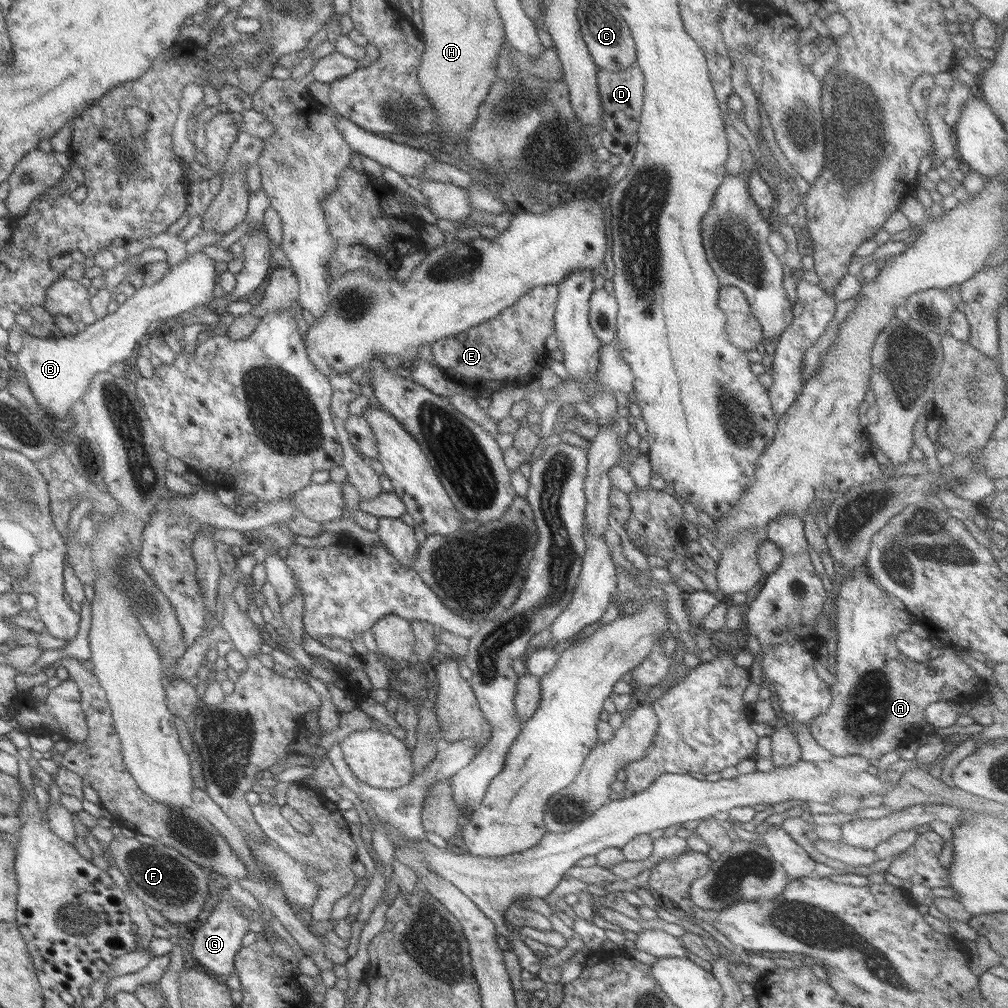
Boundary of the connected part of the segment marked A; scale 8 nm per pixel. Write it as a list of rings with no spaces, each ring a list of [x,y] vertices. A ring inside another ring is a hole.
[[[839,576],[837,595],[833,599],[832,627],[835,629],[835,684],[827,686],[830,704],[826,710],[806,724],[813,740],[833,757],[861,756],[868,766],[876,767],[883,754],[897,750],[906,742],[915,742],[921,729],[915,724],[923,720],[925,707],[933,702],[952,701],[957,696],[981,696],[987,692],[987,682],[979,680],[975,672],[951,648],[943,647],[941,654],[926,663],[911,661],[896,647],[897,633],[907,631],[909,614],[894,606],[873,580],[864,576]]]

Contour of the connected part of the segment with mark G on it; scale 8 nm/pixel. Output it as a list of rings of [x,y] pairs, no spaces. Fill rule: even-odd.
[[[226,895],[219,900],[205,922],[193,934],[194,940],[189,950],[200,969],[215,978],[233,974],[233,957],[239,950],[241,938],[248,931],[245,915],[235,909],[233,902],[234,899]]]

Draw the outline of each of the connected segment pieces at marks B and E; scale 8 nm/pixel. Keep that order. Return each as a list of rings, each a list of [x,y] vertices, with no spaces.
[[[203,253],[189,255],[186,260],[169,267],[169,272],[152,286],[141,286],[125,302],[117,306],[113,313],[107,313],[105,317],[87,325],[81,332],[63,337],[35,337],[28,333],[21,335],[21,348],[15,354],[16,369],[22,373],[23,379],[32,394],[34,401],[47,416],[48,422],[52,423],[67,414],[69,408],[81,396],[85,394],[89,380],[97,373],[107,372],[109,367],[126,361],[135,352],[140,343],[152,331],[169,318],[182,316],[185,312],[191,312],[196,306],[207,306],[212,298],[215,298],[218,290],[215,288],[214,279],[221,267]]]
[[[557,285],[531,288],[511,306],[495,315],[495,317],[479,323],[462,333],[446,337],[444,340],[431,344],[433,363],[449,380],[453,380],[455,383],[470,389],[505,381],[511,381],[511,384],[515,384],[515,386],[524,387],[533,380],[537,380],[539,372],[547,366],[548,358],[544,345],[547,337],[555,332],[553,328],[553,313],[557,302],[556,297]]]

